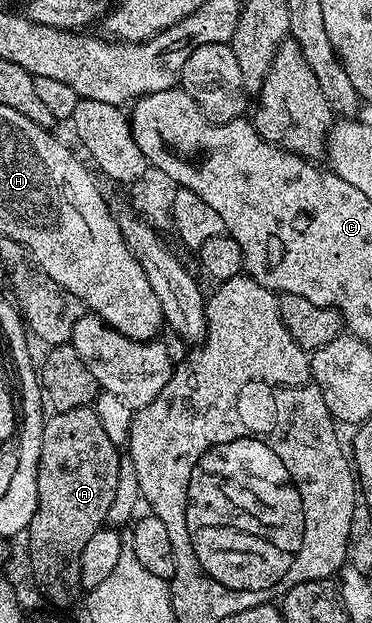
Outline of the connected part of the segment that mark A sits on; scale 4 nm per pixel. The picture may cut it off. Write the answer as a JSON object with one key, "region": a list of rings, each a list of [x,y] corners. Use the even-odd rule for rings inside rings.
{"region":[[[92,406],[61,410],[44,423],[38,460],[38,504],[26,539],[32,578],[56,606],[68,606],[79,594],[81,597],[82,548],[107,523],[104,521],[116,502],[120,454]]]}

